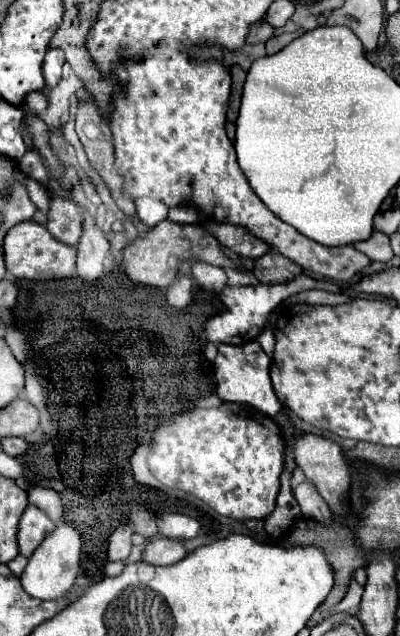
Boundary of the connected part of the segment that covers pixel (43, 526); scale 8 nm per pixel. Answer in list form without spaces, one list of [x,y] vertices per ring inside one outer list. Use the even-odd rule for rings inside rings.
[[[29,504],[19,520],[19,532],[17,532],[19,554],[29,558],[53,528],[55,524],[47,518],[47,514],[39,510],[35,504]]]

